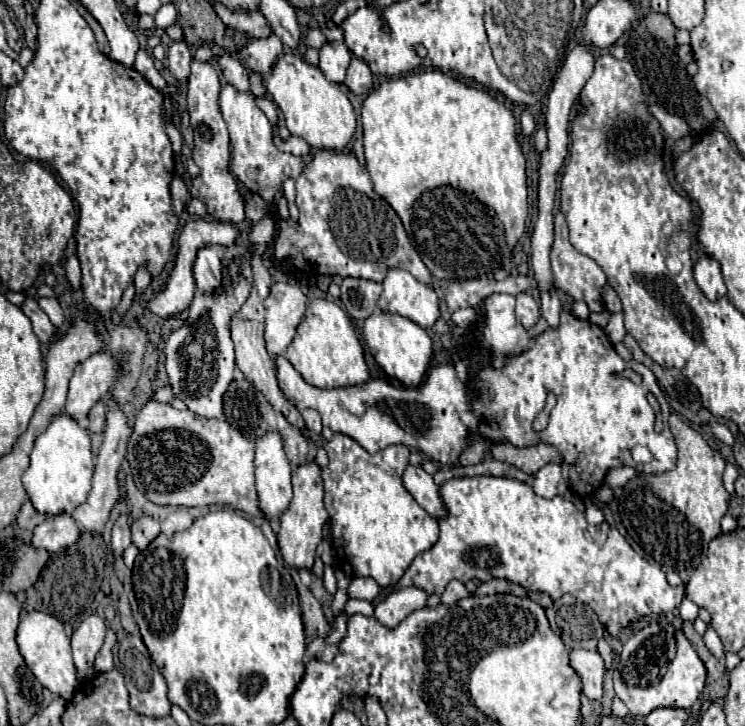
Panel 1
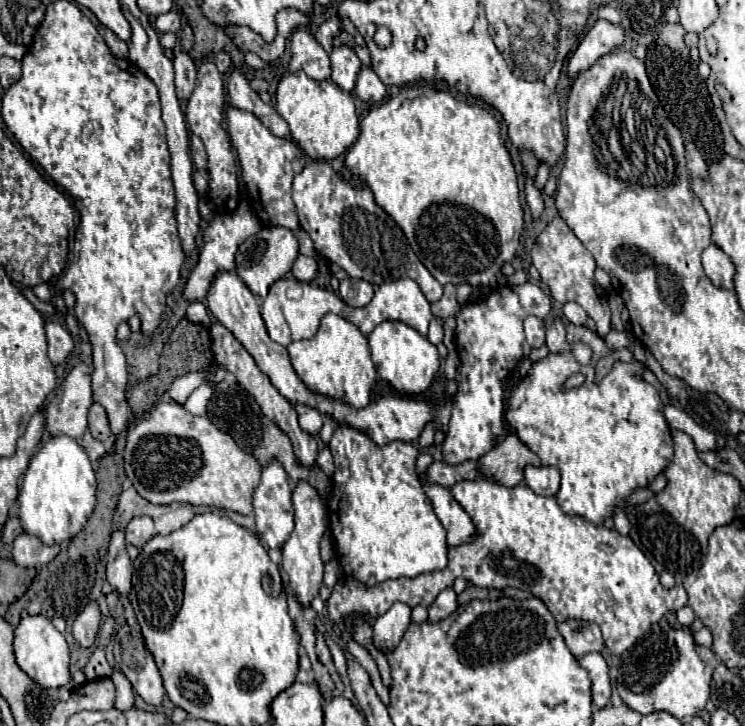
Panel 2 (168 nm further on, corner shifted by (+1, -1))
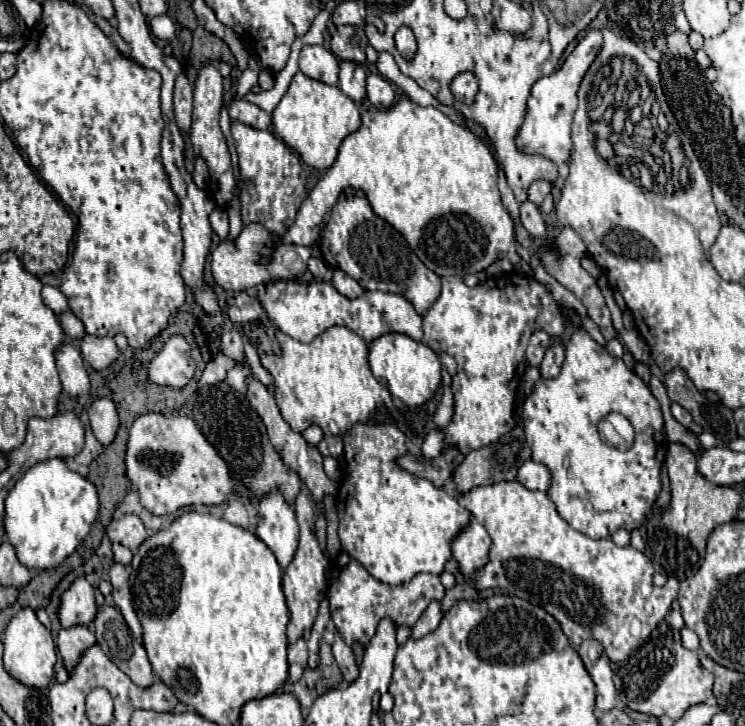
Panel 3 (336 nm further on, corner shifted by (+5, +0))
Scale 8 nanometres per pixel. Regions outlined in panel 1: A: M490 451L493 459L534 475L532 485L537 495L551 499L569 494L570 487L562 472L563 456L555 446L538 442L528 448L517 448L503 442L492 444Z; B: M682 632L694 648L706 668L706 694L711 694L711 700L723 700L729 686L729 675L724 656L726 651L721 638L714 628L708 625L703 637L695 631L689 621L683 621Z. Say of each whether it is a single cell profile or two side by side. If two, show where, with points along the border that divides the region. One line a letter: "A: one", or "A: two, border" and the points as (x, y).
A: two, border (561, 464), (549, 462), (534, 475)
B: two, border (702, 637), (704, 645), (724, 664)

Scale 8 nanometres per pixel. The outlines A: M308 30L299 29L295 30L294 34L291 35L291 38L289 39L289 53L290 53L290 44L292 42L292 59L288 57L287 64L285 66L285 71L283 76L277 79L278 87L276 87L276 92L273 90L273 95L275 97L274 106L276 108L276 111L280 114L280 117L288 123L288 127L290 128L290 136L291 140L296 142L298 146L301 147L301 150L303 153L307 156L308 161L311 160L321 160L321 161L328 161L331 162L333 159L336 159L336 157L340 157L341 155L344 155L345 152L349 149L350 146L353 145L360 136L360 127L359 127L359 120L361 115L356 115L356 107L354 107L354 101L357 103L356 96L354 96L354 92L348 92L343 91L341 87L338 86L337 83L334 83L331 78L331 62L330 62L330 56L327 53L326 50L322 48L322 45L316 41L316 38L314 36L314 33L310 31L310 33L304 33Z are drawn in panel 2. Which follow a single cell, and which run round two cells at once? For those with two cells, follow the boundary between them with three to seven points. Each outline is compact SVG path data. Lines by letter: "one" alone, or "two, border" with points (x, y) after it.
A: two, border (284, 74), (300, 69), (316, 80), (329, 79)

